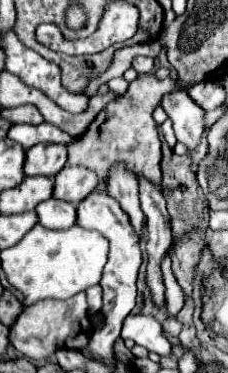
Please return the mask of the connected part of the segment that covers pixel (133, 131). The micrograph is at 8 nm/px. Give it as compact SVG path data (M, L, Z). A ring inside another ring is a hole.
M154 74L138 76L134 82L130 82L128 90L118 96L116 102L108 104L98 118L86 128L86 132L68 146L68 164L70 166L86 166L94 170L100 176L100 188L106 184L108 170L114 162L124 162L128 170L132 170L136 176L146 176L154 184L162 182L162 150L160 150L160 138L158 138L158 124L152 118L152 112L160 104L162 96L166 92L182 90L184 84L172 78L158 80Z

